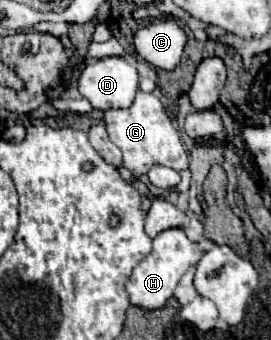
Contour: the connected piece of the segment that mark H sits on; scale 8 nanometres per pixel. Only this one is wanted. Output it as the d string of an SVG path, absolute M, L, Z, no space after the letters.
M178 228L164 230L162 234L158 234L154 238L152 252L144 260L140 260L140 264L130 274L130 280L126 282L130 302L144 310L162 308L174 296L174 288L180 282L180 278L184 276L184 272L190 266L196 266L200 262L200 258L202 258L202 252L198 250L196 242L190 242L182 230L178 230Z

